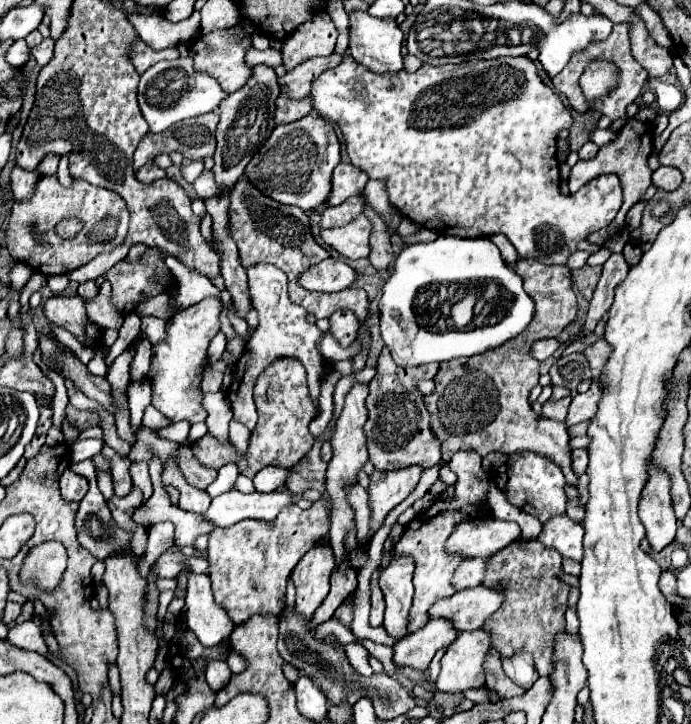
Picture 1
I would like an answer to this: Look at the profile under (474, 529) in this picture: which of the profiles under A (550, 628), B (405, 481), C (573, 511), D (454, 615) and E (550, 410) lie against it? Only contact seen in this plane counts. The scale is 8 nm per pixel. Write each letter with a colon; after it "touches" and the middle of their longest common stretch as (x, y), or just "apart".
A: touches (504, 547)
B: apart
C: apart
D: apart
E: apart

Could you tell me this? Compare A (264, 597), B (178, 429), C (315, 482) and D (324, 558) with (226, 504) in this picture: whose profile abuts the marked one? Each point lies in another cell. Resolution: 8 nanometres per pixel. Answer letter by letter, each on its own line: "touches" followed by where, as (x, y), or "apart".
A: touches (256, 518)
B: apart
C: touches (290, 492)
D: apart

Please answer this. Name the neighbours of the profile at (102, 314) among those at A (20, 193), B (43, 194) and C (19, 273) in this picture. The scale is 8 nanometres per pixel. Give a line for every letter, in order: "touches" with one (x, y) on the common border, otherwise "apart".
A: apart
B: apart
C: apart

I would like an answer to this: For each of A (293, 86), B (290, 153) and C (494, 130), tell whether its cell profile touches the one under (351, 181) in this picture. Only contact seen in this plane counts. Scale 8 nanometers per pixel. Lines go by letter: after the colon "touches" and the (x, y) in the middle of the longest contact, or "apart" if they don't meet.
A: apart
B: touches (331, 183)
C: touches (361, 169)

